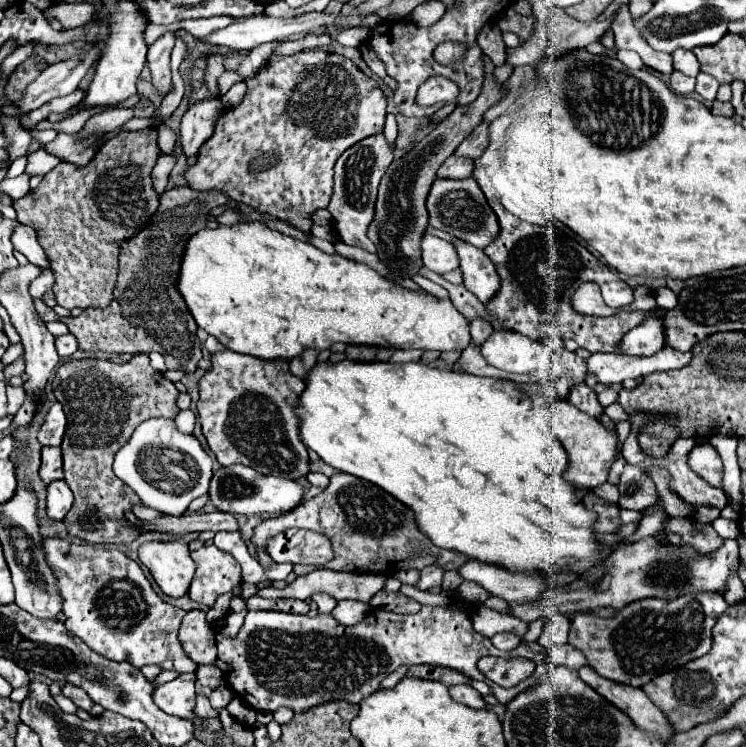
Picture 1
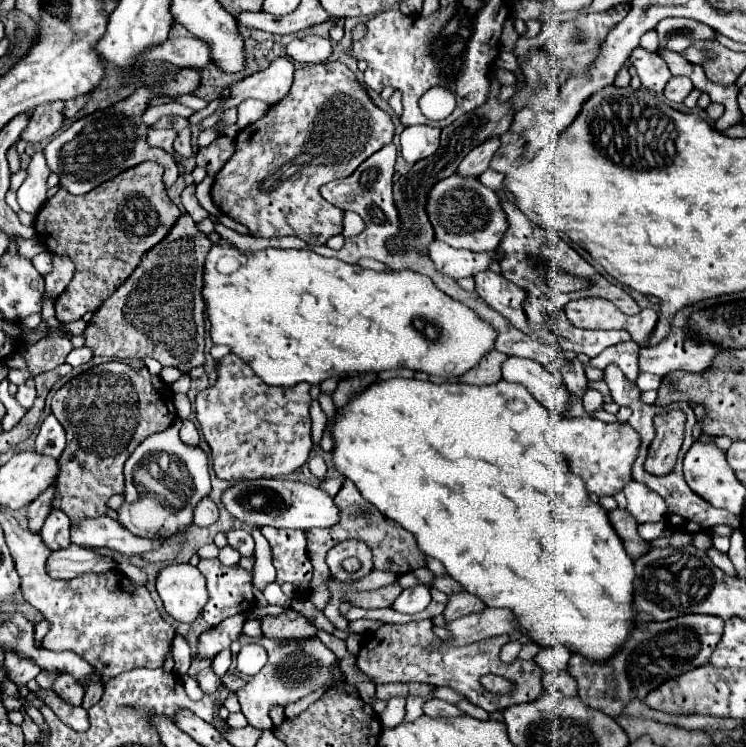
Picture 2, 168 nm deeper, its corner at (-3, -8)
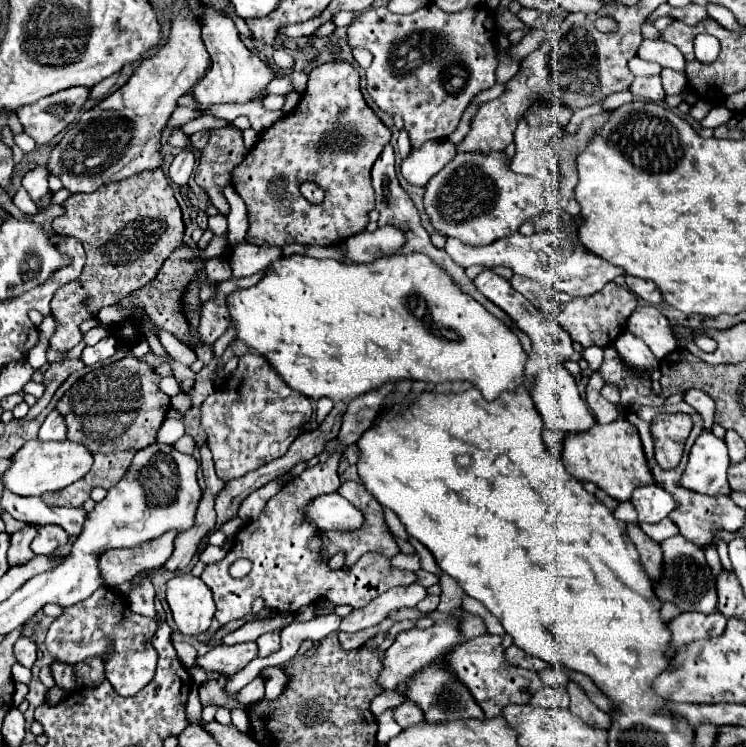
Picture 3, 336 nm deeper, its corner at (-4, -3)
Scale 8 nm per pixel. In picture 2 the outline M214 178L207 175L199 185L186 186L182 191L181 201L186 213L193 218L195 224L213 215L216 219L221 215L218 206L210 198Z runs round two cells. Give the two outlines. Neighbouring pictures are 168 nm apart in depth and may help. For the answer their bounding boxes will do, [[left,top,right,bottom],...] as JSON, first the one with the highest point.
[[195,175,221,219],[181,186,209,224]]

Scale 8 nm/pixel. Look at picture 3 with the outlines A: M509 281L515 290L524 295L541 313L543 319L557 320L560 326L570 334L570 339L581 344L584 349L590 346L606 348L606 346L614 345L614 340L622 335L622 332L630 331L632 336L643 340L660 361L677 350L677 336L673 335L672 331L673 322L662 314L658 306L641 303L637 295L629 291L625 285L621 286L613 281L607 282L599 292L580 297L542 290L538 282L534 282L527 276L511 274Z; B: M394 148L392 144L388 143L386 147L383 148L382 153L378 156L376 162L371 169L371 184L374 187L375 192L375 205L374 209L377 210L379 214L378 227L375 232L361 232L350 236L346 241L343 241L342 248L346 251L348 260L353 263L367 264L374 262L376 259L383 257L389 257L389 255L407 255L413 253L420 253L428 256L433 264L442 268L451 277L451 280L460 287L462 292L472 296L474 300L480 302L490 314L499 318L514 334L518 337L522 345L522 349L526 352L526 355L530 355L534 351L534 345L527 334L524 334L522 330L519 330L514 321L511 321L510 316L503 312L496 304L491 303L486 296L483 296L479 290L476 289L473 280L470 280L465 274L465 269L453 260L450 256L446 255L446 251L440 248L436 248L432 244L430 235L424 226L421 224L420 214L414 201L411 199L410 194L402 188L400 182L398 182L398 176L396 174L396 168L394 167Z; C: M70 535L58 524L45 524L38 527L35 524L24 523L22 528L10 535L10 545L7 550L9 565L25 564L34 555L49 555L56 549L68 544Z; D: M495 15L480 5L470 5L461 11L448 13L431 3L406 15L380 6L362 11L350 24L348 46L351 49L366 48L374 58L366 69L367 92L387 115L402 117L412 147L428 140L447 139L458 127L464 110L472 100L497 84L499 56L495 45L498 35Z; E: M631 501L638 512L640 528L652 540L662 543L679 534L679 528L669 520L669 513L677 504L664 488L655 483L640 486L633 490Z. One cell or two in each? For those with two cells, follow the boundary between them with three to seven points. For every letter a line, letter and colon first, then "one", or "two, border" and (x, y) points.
A: two, border (641, 303), (627, 318), (627, 330)
B: two, border (379, 227), (393, 225), (401, 232), (404, 239), (403, 243), (393, 254)
C: two, border (39, 527), (29, 545), (29, 548), (35, 554)
D: one
E: two, border (668, 517), (666, 516), (655, 523), (643, 522), (640, 525)

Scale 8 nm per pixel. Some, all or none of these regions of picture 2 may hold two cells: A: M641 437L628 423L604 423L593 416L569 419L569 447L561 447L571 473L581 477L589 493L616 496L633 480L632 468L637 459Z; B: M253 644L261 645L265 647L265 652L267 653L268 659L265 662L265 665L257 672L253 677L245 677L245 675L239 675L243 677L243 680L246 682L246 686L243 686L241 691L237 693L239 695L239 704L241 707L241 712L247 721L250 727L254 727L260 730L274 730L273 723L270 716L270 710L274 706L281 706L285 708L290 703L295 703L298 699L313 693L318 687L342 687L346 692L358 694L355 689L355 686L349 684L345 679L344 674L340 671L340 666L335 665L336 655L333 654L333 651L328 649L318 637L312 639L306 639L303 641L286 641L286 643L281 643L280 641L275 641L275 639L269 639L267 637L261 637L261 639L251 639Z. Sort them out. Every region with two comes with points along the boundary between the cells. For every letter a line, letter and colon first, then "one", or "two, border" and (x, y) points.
A: one
B: one

